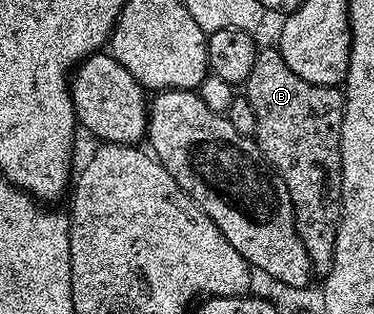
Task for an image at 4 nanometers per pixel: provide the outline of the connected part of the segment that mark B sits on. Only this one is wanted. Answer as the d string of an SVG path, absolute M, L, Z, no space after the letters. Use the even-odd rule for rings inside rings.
M270 47L270 49L262 48L260 52L258 52L257 58L255 59L255 67L251 67L251 75L244 83L243 95L248 99L251 103L251 108L255 111L255 127L257 128L255 140L257 146L261 149L265 160L268 161L273 170L283 179L283 183L291 195L295 231L299 235L303 247L307 249L307 255L311 259L311 267L313 268L314 274L316 274L318 278L324 279L331 271L331 263L335 259L337 224L341 221L341 128L343 127L343 115L345 114L344 92L342 92L340 88L331 85L316 85L315 83L307 83L307 79L299 79L299 75L295 75L295 71L291 71L291 67L287 67L287 63L283 63L283 55L280 49Z

